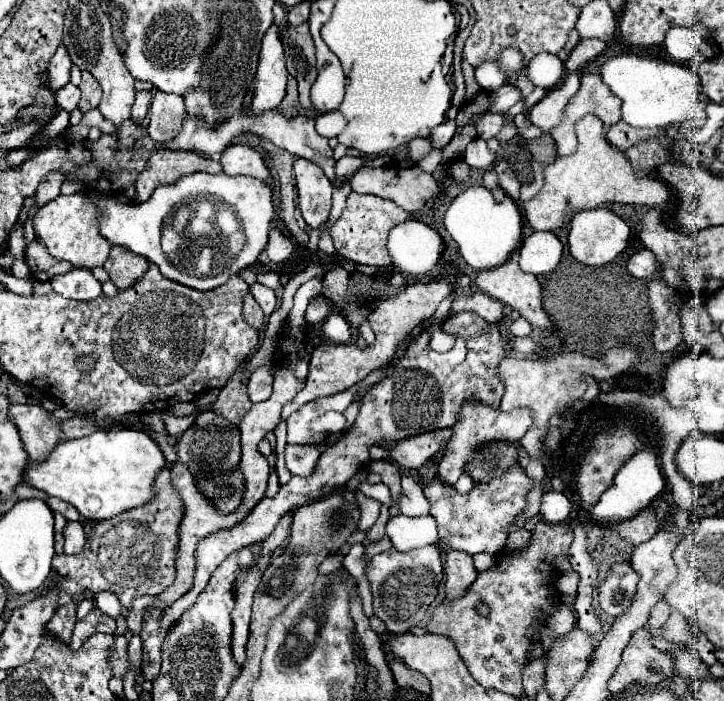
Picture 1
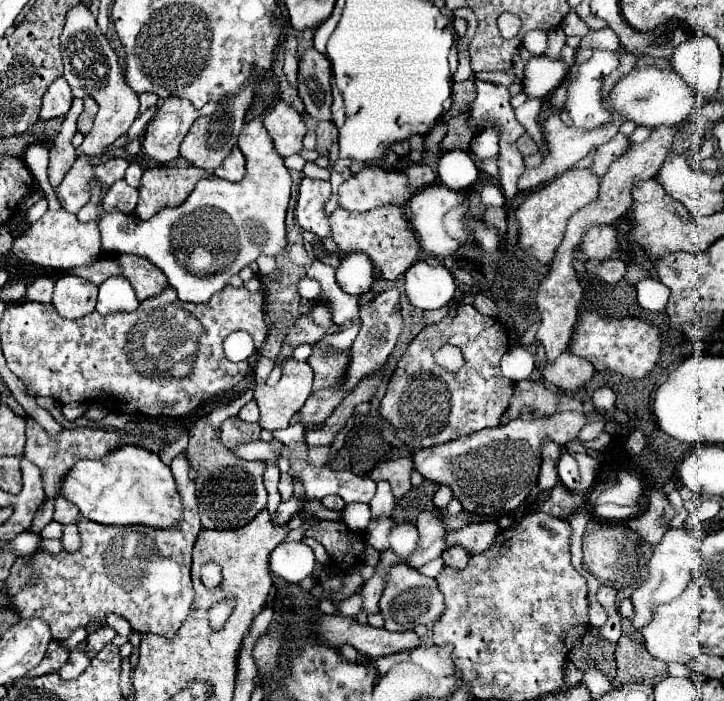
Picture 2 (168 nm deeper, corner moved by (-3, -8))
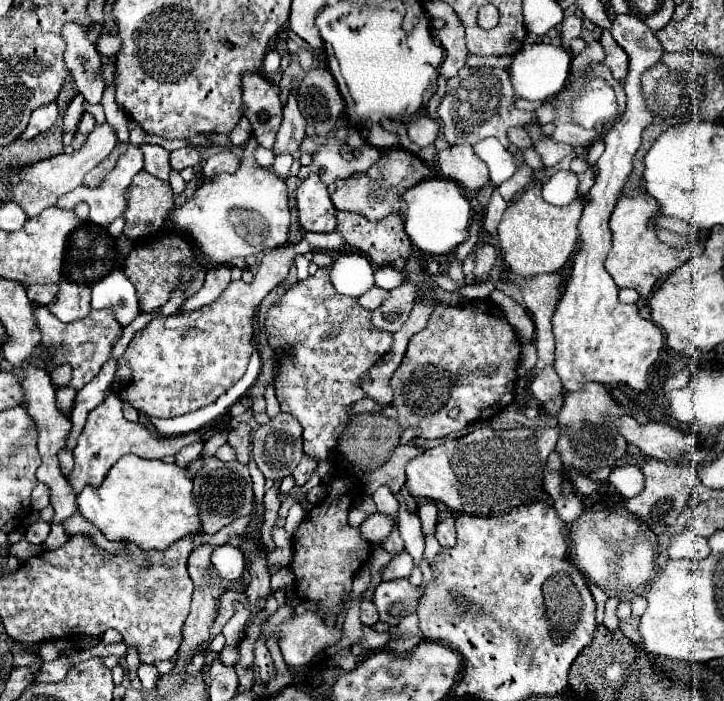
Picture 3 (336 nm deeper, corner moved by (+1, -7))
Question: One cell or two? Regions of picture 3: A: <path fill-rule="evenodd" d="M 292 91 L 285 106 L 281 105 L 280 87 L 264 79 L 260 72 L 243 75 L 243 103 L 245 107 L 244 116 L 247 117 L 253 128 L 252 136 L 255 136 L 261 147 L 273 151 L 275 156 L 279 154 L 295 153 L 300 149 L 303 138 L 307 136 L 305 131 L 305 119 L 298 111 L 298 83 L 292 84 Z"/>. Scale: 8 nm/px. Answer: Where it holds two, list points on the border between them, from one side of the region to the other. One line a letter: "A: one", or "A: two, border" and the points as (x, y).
A: two, border (283, 106), (281, 109), (281, 122), (275, 136), (273, 150)

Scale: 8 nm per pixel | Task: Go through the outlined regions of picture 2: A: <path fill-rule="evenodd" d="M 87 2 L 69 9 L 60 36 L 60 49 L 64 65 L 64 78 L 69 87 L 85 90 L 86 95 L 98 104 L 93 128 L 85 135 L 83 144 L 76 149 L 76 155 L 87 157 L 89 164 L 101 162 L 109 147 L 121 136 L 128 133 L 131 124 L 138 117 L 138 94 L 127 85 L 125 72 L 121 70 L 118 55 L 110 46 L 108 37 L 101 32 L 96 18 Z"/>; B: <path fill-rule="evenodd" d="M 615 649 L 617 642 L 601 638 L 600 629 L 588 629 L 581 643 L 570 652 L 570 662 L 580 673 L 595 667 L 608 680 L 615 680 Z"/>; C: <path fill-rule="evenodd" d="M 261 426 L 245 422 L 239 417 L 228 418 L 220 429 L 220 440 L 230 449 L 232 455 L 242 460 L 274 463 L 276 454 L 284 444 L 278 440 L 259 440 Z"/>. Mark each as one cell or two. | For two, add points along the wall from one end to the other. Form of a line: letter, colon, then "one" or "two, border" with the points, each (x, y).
A: one
B: one
C: two, border (258, 440), (238, 443), (230, 449)

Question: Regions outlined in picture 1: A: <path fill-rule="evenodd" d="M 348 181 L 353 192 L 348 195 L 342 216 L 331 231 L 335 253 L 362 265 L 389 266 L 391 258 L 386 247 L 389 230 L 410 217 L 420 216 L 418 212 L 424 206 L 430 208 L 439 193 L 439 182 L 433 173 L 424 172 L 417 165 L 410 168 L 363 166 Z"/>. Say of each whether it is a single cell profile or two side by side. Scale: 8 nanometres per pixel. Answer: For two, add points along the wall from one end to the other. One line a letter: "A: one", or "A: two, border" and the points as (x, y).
A: two, border (353, 192), (374, 194), (391, 199), (411, 216)

